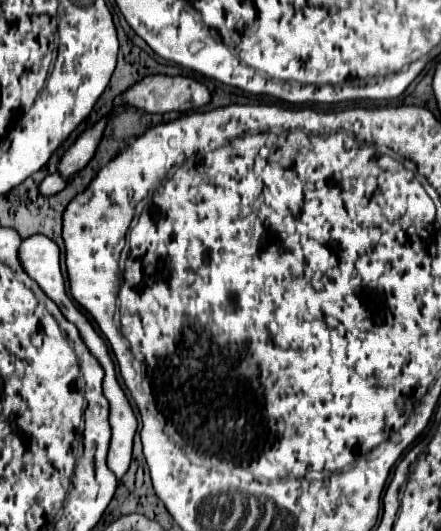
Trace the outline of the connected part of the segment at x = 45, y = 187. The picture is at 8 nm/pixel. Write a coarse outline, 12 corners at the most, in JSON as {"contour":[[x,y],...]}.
{"contour":[[46,176],[40,184],[42,194],[64,190],[68,180],[64,176]]}

